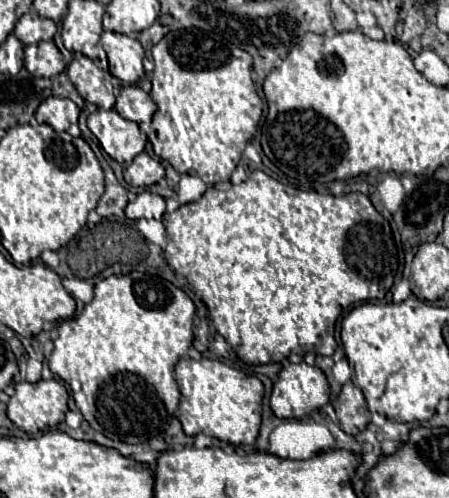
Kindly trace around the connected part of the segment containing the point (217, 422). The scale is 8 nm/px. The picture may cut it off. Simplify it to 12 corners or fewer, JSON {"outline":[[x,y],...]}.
{"outline":[[181,358],[187,436],[253,444],[263,384],[219,360]]}

